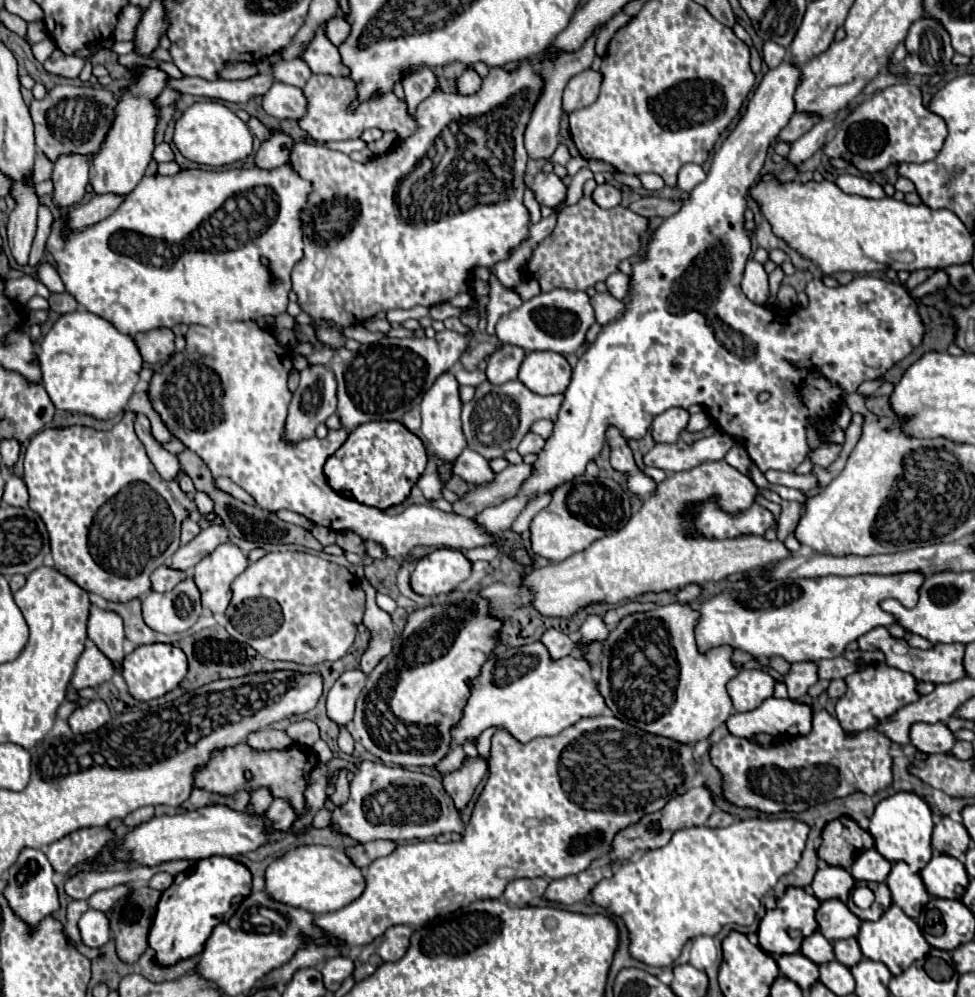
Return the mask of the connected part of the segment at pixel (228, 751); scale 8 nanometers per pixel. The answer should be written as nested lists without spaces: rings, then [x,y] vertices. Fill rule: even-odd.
[[[238,743],[236,747],[224,747],[224,751],[212,751],[208,763],[204,767],[196,767],[194,771],[194,789],[204,789],[210,793],[218,793],[224,797],[236,795],[238,791],[256,791],[260,787],[268,787],[274,799],[288,799],[296,815],[300,815],[306,807],[304,791],[310,785],[310,775],[318,765],[318,757],[314,751],[304,749],[306,745],[294,743],[284,751],[256,751],[248,747],[248,743]],[[244,771],[252,773],[252,779],[244,777]]]

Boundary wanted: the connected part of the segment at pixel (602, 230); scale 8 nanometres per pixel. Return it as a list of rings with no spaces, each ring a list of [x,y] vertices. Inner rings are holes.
[[[594,179],[586,181],[584,197],[576,205],[564,207],[558,215],[556,229],[532,249],[532,255],[524,265],[524,273],[526,277],[538,281],[542,291],[558,287],[586,291],[598,281],[606,281],[612,273],[618,273],[620,261],[640,251],[640,237],[648,229],[648,219],[622,205],[614,209],[598,207],[592,203],[594,187]]]

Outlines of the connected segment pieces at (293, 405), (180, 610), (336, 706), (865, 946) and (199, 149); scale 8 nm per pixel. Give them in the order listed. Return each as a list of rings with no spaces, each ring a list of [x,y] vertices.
[[[308,365],[300,371],[300,385],[290,401],[286,419],[286,437],[290,441],[300,441],[314,435],[318,423],[324,423],[336,411],[336,379],[332,369],[326,365]]]
[[[192,577],[178,583],[168,593],[160,595],[156,591],[150,591],[150,595],[142,599],[144,623],[150,629],[166,635],[190,629],[200,617],[200,613],[200,593]]]
[[[360,669],[346,671],[336,679],[336,683],[332,685],[332,689],[328,691],[328,697],[326,697],[328,717],[334,723],[346,725],[352,719],[354,701],[360,695],[364,683],[366,683],[366,673],[362,673]]]
[[[890,905],[890,909],[878,921],[862,921],[856,939],[860,943],[864,957],[872,961],[882,961],[892,975],[904,973],[914,961],[922,959],[930,951],[930,945],[922,937],[918,925],[898,905]]]
[[[202,101],[194,103],[184,111],[184,115],[176,121],[174,143],[180,153],[200,165],[222,167],[234,161],[242,161],[252,153],[252,133],[242,119],[236,117],[228,107],[218,101]]]

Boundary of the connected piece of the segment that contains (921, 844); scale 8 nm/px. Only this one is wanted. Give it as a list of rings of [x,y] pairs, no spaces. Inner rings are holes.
[[[896,793],[878,803],[874,815],[870,817],[870,835],[874,837],[876,851],[890,863],[904,861],[914,873],[920,873],[932,857],[932,813],[922,797],[914,793]]]

